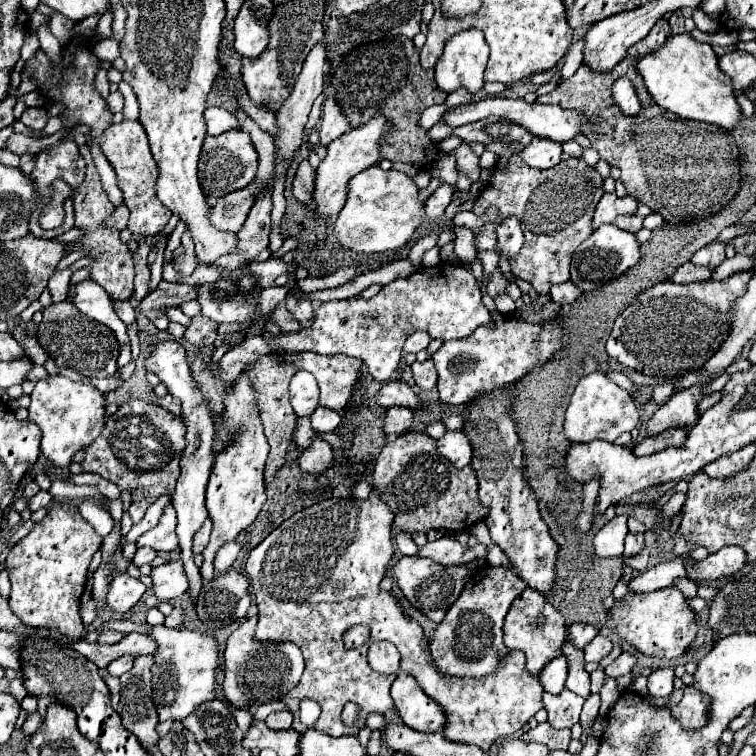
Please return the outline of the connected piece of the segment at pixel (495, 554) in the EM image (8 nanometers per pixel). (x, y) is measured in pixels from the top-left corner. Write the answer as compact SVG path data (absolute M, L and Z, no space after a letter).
M489 546L489 554L487 554L487 562L489 562L492 566L507 566L511 572L515 575L518 575L517 570L511 564L509 564L509 560L505 560L505 554L497 548L497 546Z

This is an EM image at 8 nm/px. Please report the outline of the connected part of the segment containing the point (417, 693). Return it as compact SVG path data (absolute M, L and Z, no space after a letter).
M399 672L397 680L391 686L391 696L397 708L399 718L403 720L405 726L417 730L417 732L443 732L447 724L447 714L443 708L429 698L417 680L413 676Z

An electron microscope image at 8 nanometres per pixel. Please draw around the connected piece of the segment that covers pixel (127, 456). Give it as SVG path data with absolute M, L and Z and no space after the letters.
M129 400L107 418L101 436L87 446L81 466L85 472L95 472L117 484L121 490L133 492L133 488L141 486L149 492L145 500L133 502L128 509L131 520L137 524L151 502L155 502L163 492L175 492L175 482L179 478L179 458L185 448L183 434L185 426L177 414L145 400Z

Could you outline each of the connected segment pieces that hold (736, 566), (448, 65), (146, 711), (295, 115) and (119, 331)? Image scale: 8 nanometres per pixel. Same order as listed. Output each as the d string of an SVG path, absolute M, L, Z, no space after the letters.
M725 546L715 554L709 554L705 560L687 566L687 576L691 580L719 580L737 574L745 566L745 552L737 546Z
M465 30L451 36L445 44L441 62L435 66L435 80L447 94L465 88L469 94L483 90L483 70L489 48L477 30Z
M139 656L133 662L133 668L121 676L121 704L119 716L123 726L129 728L149 752L157 746L159 736L155 732L157 712L153 704L153 686L151 686L151 664L153 656Z
M317 42L309 56L305 58L305 64L303 64L303 70L301 70L301 76L297 78L295 82L295 90L291 94L291 98L287 98L287 102L281 106L281 110L277 112L277 126L279 126L279 140L275 142L275 156L283 156L287 162L291 162L291 158L295 156L295 152L299 150L301 142L303 142L303 128L305 128L305 122L307 122L307 116L309 116L309 110L311 110L311 104L313 100L321 94L323 90L323 68L325 68L325 46L323 42Z
M83 280L75 286L73 292L75 292L73 304L79 308L81 314L85 314L85 316L101 322L103 326L107 326L115 334L119 346L129 344L127 326L115 314L111 296L99 284L95 284L93 280Z

